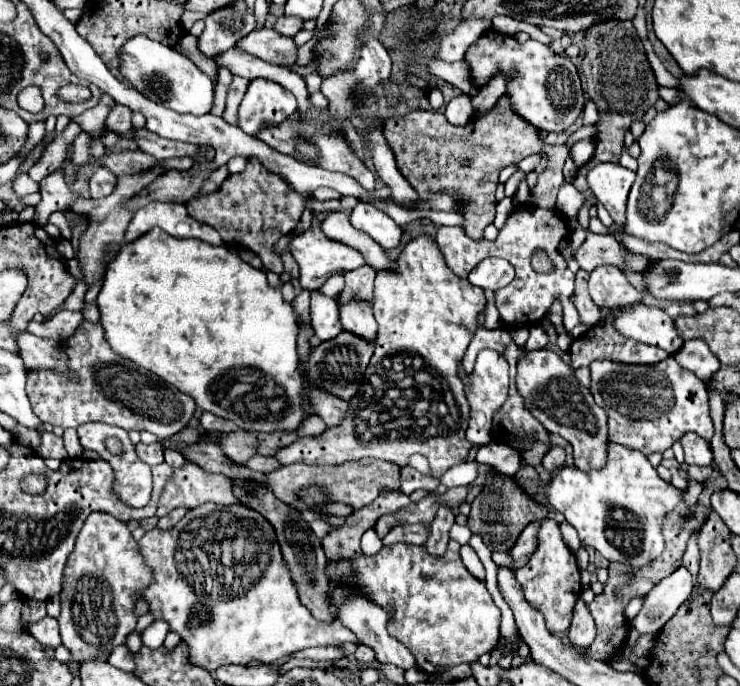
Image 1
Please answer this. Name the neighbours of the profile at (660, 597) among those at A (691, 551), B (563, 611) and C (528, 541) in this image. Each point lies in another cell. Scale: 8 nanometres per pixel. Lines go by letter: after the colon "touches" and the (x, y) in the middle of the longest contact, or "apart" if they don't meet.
A: touches (689, 571)
B: apart
C: apart

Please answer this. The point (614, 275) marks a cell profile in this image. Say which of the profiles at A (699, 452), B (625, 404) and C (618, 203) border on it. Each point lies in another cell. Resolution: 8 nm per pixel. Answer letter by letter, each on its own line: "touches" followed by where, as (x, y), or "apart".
A: apart
B: apart
C: apart

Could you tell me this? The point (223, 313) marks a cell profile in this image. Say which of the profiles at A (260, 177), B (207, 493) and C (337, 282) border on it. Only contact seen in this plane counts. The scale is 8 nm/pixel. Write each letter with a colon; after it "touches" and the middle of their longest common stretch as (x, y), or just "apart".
A: touches (228, 246)
B: apart
C: apart

